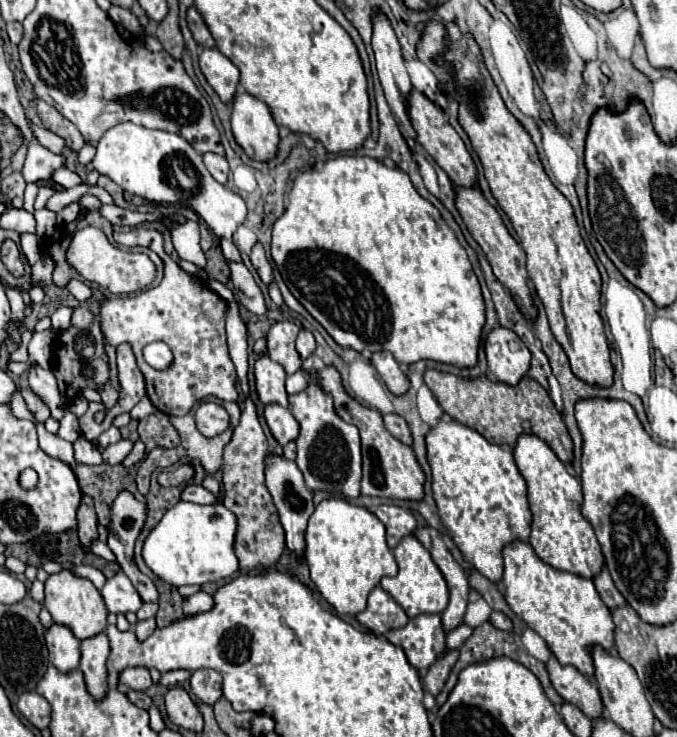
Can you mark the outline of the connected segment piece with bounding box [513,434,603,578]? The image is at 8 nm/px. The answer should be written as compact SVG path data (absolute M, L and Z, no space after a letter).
M521 434L513 448L515 464L527 482L527 498L533 514L529 544L541 560L557 570L593 578L603 566L603 552L595 538L593 526L581 514L581 484L571 476L557 454L535 434Z

